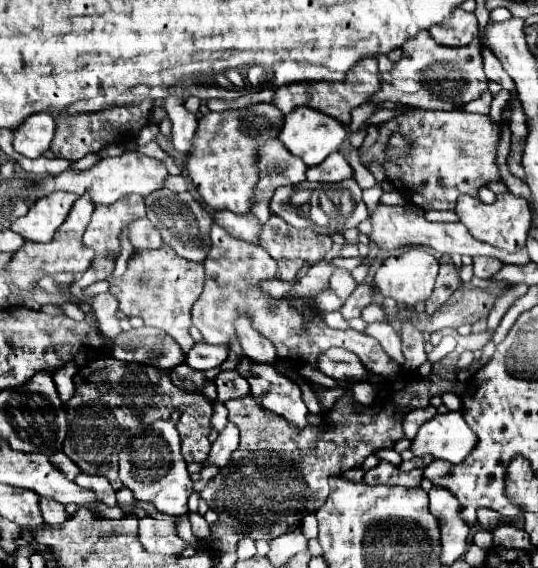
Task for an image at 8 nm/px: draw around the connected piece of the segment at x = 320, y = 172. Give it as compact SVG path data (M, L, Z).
M330 154L330 158L326 158L326 162L322 162L322 166L312 166L306 172L310 182L324 182L324 184L334 184L334 182L342 182L346 178L352 176L352 168L346 162L344 154Z

